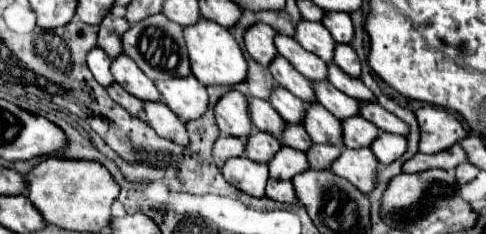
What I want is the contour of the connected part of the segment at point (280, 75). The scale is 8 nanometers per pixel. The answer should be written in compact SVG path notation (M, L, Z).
M275 56L273 62L269 64L269 70L271 70L273 78L279 82L279 86L287 88L289 92L293 92L303 102L313 102L313 90L309 88L309 80L305 80L305 76L301 76L289 64L289 60L285 60L283 56Z

